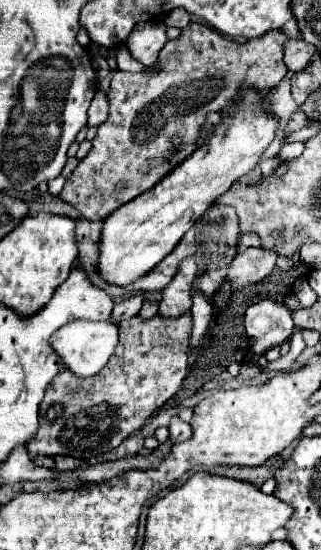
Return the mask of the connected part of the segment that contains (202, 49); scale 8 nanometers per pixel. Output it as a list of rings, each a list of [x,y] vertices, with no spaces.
[[[190,23],[180,31],[178,39],[168,41],[162,47],[156,61],[156,65],[160,65],[158,71],[152,73],[146,71],[124,73],[120,69],[112,71],[112,81],[108,91],[110,99],[108,119],[98,127],[98,133],[92,139],[90,153],[78,163],[78,167],[66,179],[60,197],[66,203],[72,203],[80,211],[80,215],[96,221],[96,219],[106,219],[120,205],[152,189],[166,173],[170,173],[196,149],[196,139],[200,127],[204,125],[206,113],[224,111],[228,105],[232,105],[234,97],[238,95],[240,83],[250,83],[256,85],[260,91],[270,91],[284,79],[288,69],[284,65],[282,45],[286,45],[286,41],[288,35],[282,29],[274,29],[266,33],[266,37],[248,39],[246,43],[236,43],[208,25]]]

